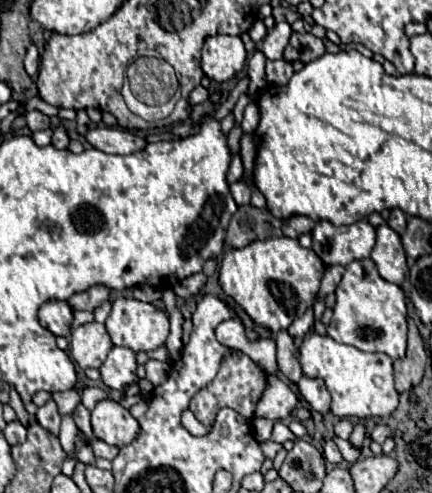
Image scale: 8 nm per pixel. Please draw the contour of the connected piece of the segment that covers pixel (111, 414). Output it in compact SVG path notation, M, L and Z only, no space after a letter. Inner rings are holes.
M104 399L92 411L92 431L104 443L122 449L140 435L140 425L120 403Z

